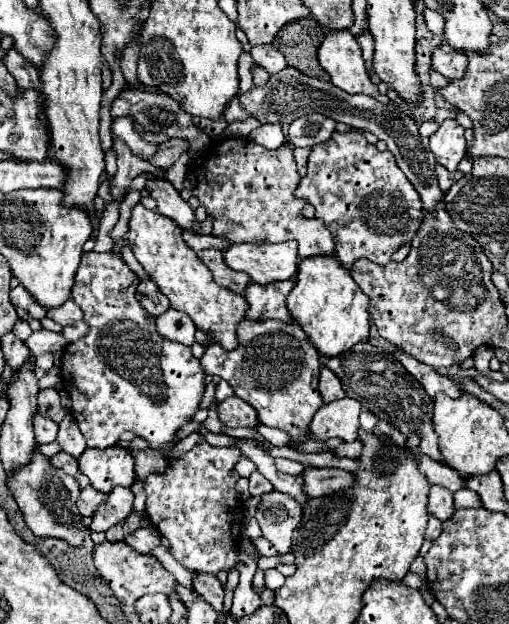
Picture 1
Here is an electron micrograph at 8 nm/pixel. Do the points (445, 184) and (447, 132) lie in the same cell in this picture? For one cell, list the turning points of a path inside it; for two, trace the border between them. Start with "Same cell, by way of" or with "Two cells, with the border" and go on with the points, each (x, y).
Two cells, with the border (437, 164), (443, 165), (448, 171), (451, 172), (457, 170)

